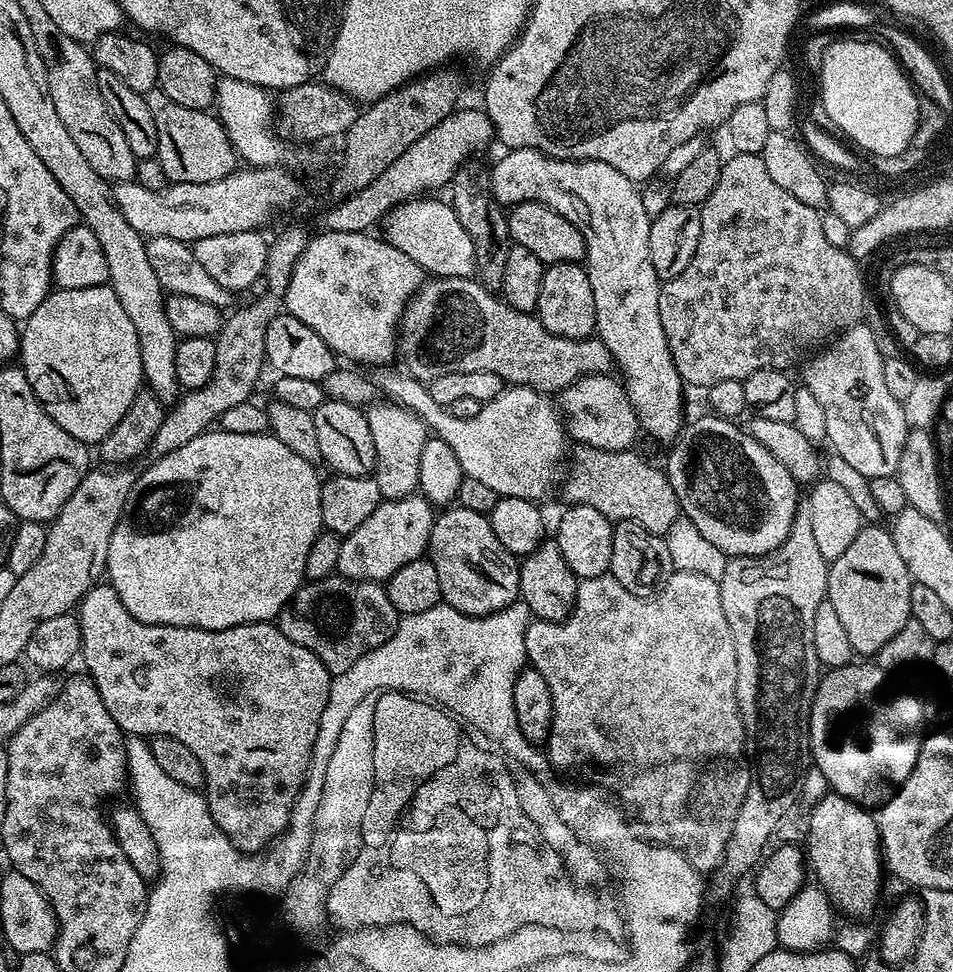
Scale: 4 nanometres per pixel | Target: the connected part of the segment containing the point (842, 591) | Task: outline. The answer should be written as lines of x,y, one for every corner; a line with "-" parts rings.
861,527
858,538
850,542
850,546
842,555
828,565
827,602
834,606
853,653
860,658
872,658
898,630
902,630
910,614
910,590
913,578
908,572
906,562
902,562
902,554
898,554
898,546
894,546
894,538
887,527

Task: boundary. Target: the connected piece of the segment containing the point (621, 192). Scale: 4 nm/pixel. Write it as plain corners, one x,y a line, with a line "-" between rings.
514,148
503,154
505,156
490,168
493,198
501,206
521,204
527,200
549,204
572,221
584,235
590,290
594,290
595,335
606,346
606,350
610,350
618,372
620,368
624,392
632,413
636,415
637,425
643,431
645,428
656,440
675,441
686,423
686,385
674,366
674,358
666,342
666,330
662,330
662,318
658,318
658,294
662,282
656,276
654,262
650,262
650,226
653,217
648,216
643,206
641,189
630,178
626,178
626,174
618,174
614,166
606,166
597,160
555,160
553,156
543,156
532,148

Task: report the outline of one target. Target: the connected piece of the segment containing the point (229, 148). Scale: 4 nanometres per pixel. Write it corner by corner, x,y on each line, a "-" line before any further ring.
159,88
152,89
145,95
145,100
153,115
155,129
158,130
158,150
155,159
159,160
162,170
168,175
169,181
186,184
201,184
202,182
218,182
230,172
237,171
238,157
236,150
225,134
224,126
218,116
208,110
190,110
171,101

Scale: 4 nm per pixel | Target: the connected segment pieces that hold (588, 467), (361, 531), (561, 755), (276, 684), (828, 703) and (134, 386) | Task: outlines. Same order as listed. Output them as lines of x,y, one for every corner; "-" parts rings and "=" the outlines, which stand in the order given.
577,447
568,477
563,477
564,496
569,505
589,504
613,522
629,520
646,530
666,534
682,516
680,503
667,475
647,464
636,450
611,452
601,448
=
419,494
404,496
401,500
384,500
374,510
374,514
370,514
370,518
366,518
366,522
358,526
358,530
341,539
336,572
346,580
387,582
398,570
402,570
402,566
406,566
406,562
414,562
427,553
433,519
433,505
=
673,571
655,594
639,596
630,594
630,590
626,590
626,586
610,574
580,580
576,585
576,601
566,619
533,619
525,627
524,654
527,663
536,668
538,674
546,678
546,686
550,686
552,731
548,733
546,755
553,769
560,774
581,772
584,776
601,780
596,782
615,797
623,815
643,839
681,852
701,874
715,873
724,857
726,842
732,833
734,818
742,806
742,798
746,798
746,790
754,783
752,769
744,754
744,727
736,697
738,662
734,654
734,638
730,638
730,622
726,622
726,614
722,610
720,581
702,573
=
101,582
89,590
78,605
78,619
80,622
80,656
88,669
87,675
95,684
102,702
106,702
106,710
118,722
121,733
133,736
151,738
153,736
169,736
178,738
182,746
186,746
196,755
198,762
204,767
204,787
208,801
208,813
214,818
214,822
230,838
230,842
245,854
259,854
273,840
280,837
289,827
288,819
292,816
292,807
297,807
298,797
304,785
304,778
308,774
308,763
313,758
313,748
318,734
318,726
322,714
326,710
328,695
332,689
333,677
322,666
322,662
306,646
298,646
298,642
290,642
290,638
280,632
279,627
272,622
259,624
239,624
233,628
222,630
206,630
205,628
179,628
178,626
166,626
165,624
143,624
138,622
122,606
118,594
113,590
111,583
=
849,662
844,667
831,669
816,686
816,696
812,699
808,717
810,756
816,759
816,768
824,775
827,787
847,800
869,802
875,796
883,797
887,784
903,784
920,756
920,727
926,724
921,697
911,696
908,692
891,692
888,680
886,673
875,663
=
108,284
78,290
56,288
49,291
38,310
23,321
18,360
34,394
50,418
54,418
54,422
58,422
66,434
89,446
99,445
106,434
110,434
110,430
122,422
122,414
130,410
130,402
134,402
144,384
142,354
134,322
130,322
126,310
122,310
122,302
118,302
118,294
114,294

